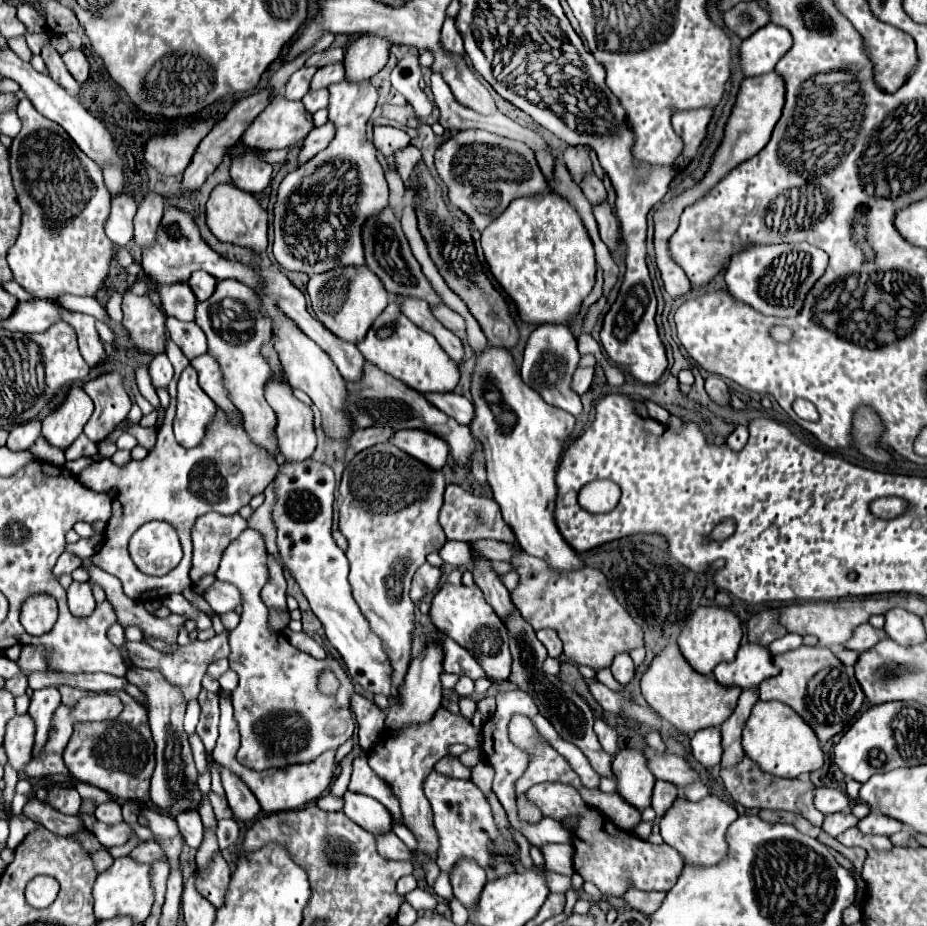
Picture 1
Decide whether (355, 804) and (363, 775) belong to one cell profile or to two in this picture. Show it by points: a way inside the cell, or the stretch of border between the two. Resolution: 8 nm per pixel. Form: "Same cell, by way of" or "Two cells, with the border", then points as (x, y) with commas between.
Two cells, with the border (348, 790), (353, 791), (354, 793), (367, 795), (368, 797), (377, 799), (392, 814), (394, 821)

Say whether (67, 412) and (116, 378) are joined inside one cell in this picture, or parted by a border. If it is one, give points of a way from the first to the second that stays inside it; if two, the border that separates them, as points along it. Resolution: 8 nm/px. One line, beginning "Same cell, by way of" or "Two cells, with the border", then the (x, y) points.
Two cells, with the border (82, 385), (86, 393), (92, 398), (94, 404), (94, 412), (86, 423), (83, 434)

